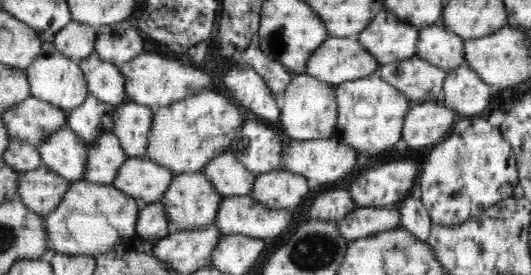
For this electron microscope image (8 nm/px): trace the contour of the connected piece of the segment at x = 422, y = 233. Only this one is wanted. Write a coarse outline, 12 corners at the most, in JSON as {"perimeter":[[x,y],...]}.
{"perimeter":[[420,198],[396,206],[400,226],[427,241],[432,222]]}

